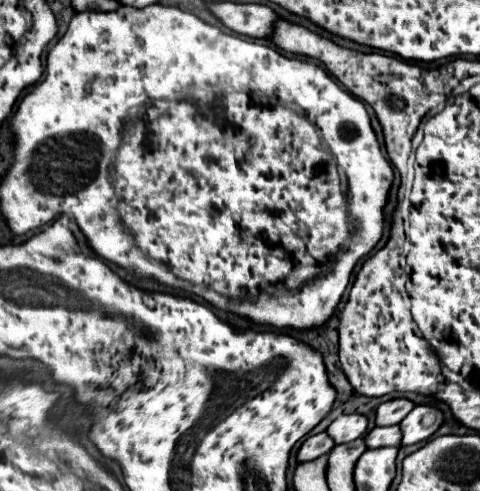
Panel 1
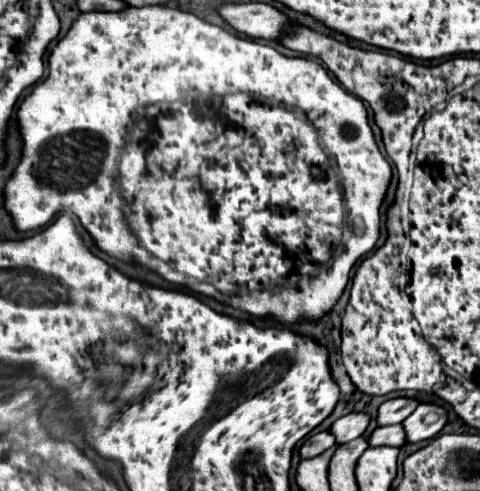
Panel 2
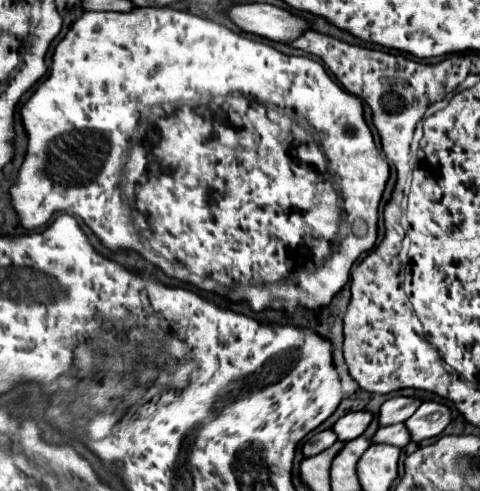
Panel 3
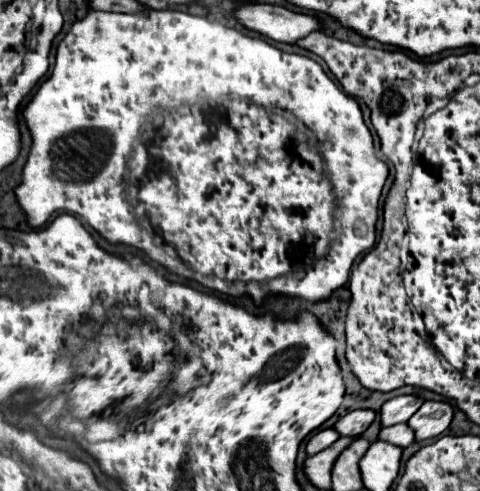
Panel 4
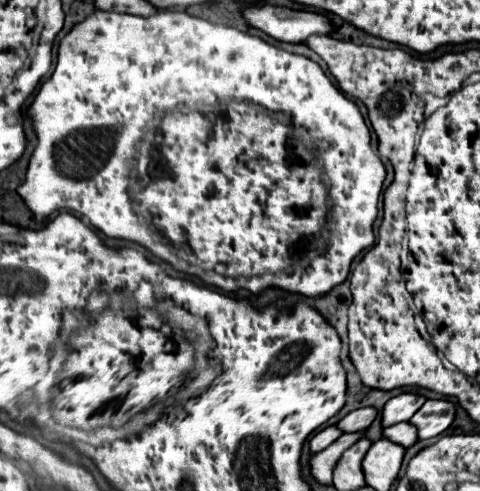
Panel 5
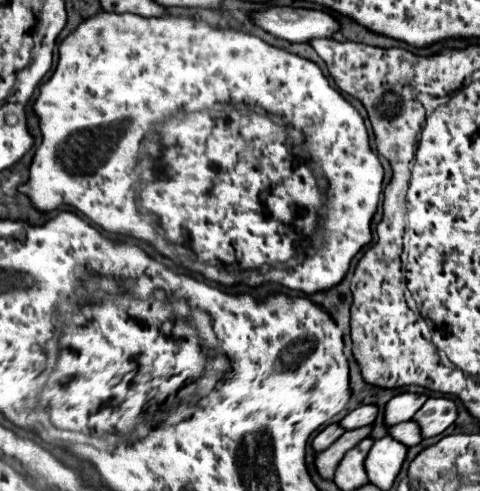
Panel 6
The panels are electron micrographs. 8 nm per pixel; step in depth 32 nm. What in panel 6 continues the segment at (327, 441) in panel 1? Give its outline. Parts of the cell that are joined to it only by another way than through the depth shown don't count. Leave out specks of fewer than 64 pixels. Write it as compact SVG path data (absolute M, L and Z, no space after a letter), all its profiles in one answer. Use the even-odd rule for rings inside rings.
M330 424L330 426L326 426L326 428L312 440L312 448L314 448L316 452L322 452L322 450L326 450L332 442L336 442L340 436L342 436L342 428L340 428L338 424Z

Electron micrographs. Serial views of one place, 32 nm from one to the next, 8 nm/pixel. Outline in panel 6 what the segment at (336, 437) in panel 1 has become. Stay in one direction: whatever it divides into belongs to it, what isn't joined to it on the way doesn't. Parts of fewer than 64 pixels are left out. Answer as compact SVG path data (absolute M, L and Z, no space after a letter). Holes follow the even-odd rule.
M360 406L352 412L348 412L342 420L340 420L340 426L344 430L356 430L356 428L362 428L362 426L370 426L378 416L378 408L376 406Z

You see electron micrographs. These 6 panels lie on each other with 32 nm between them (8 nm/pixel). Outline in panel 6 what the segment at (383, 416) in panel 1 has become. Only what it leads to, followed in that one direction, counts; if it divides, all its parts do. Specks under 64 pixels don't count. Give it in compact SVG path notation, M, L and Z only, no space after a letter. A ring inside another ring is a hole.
M404 392L404 394L394 396L388 402L388 406L384 408L384 424L394 426L394 424L400 424L400 422L412 420L414 412L420 410L426 400L428 398L424 394L412 394L412 392Z

